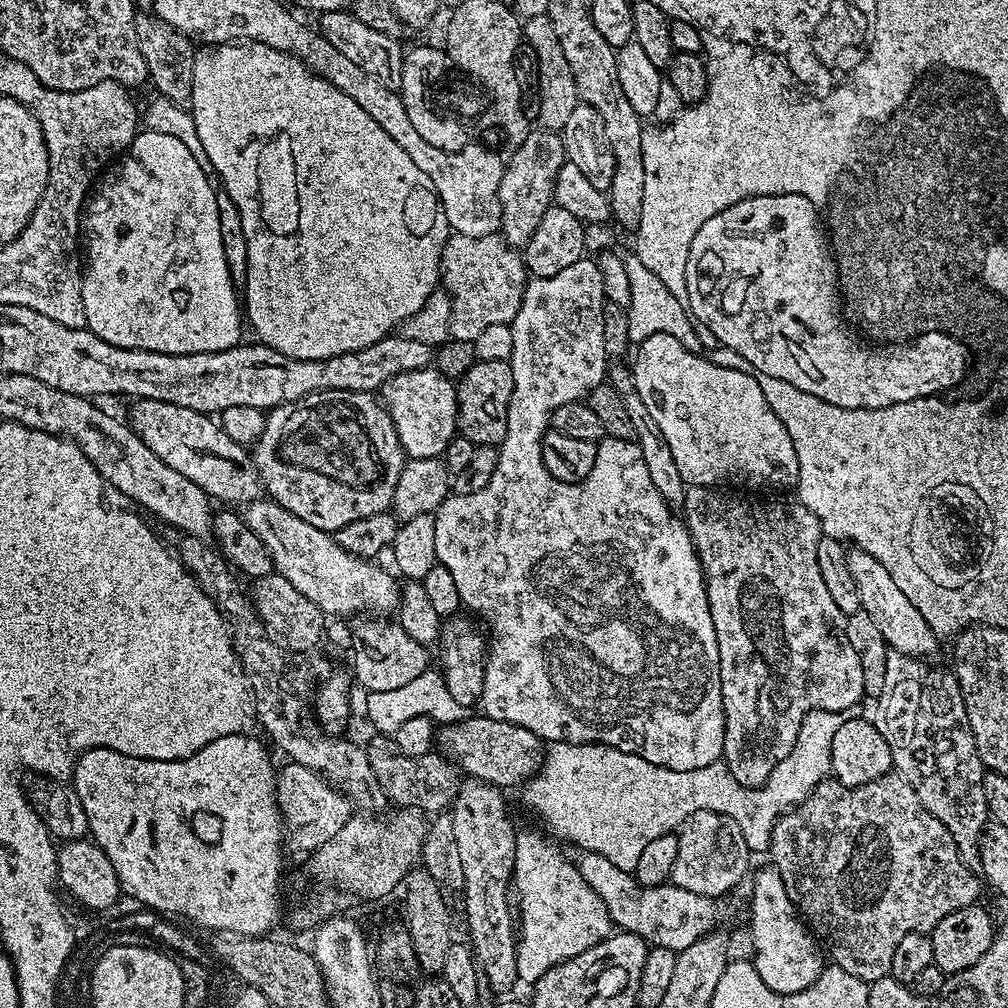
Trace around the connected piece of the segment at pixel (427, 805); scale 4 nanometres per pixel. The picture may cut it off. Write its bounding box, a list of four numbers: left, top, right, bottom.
[365,734,462,814]

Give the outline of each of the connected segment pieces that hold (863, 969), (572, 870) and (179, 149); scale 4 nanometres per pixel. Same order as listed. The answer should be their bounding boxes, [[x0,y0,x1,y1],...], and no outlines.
[[770,771,981,982],[514,840,614,985],[82,130,242,354]]

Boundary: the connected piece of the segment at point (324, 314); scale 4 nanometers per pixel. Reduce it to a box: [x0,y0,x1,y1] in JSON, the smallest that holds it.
[191,44,450,360]

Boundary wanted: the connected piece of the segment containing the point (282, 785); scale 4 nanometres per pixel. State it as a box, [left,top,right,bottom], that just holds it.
[276,762,354,854]

